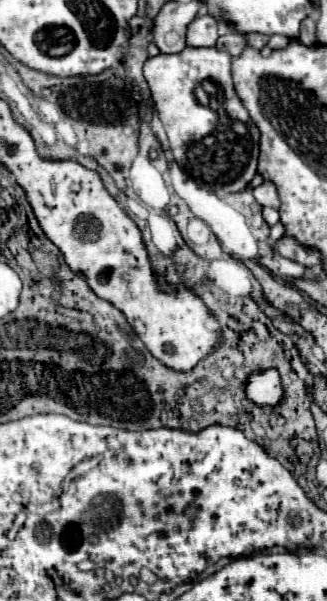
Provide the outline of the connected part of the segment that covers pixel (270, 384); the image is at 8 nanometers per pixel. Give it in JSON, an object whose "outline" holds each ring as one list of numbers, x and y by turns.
{"outline":[[273,367,251,371,249,377,247,377,245,393,247,393,249,401,253,401,255,405,259,405,263,409,277,407,285,397,285,389,283,389,283,383,281,383,281,373]]}

